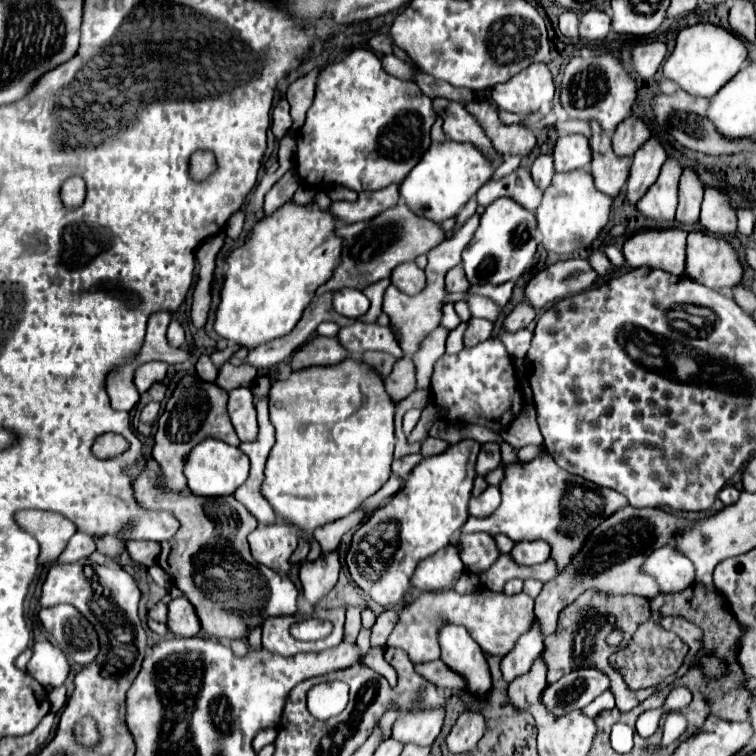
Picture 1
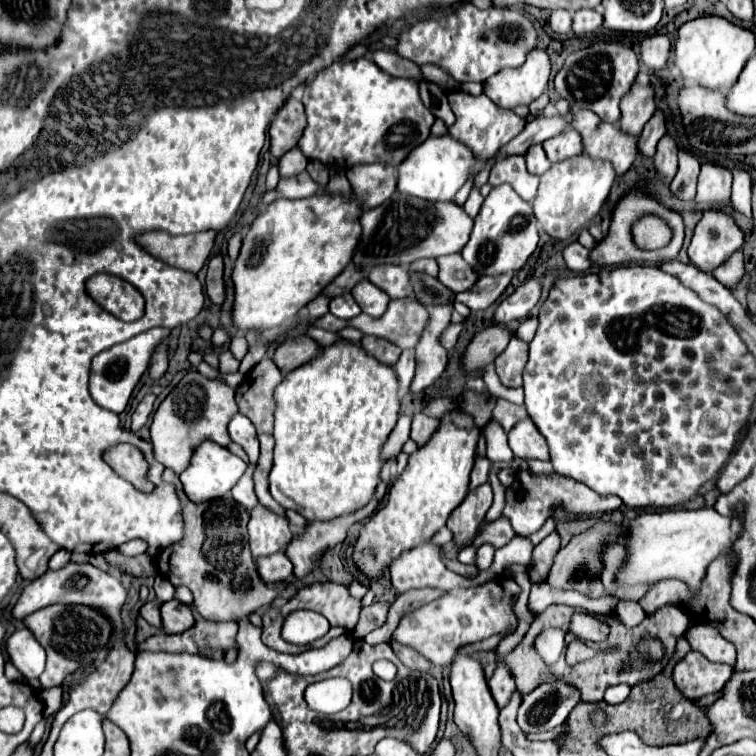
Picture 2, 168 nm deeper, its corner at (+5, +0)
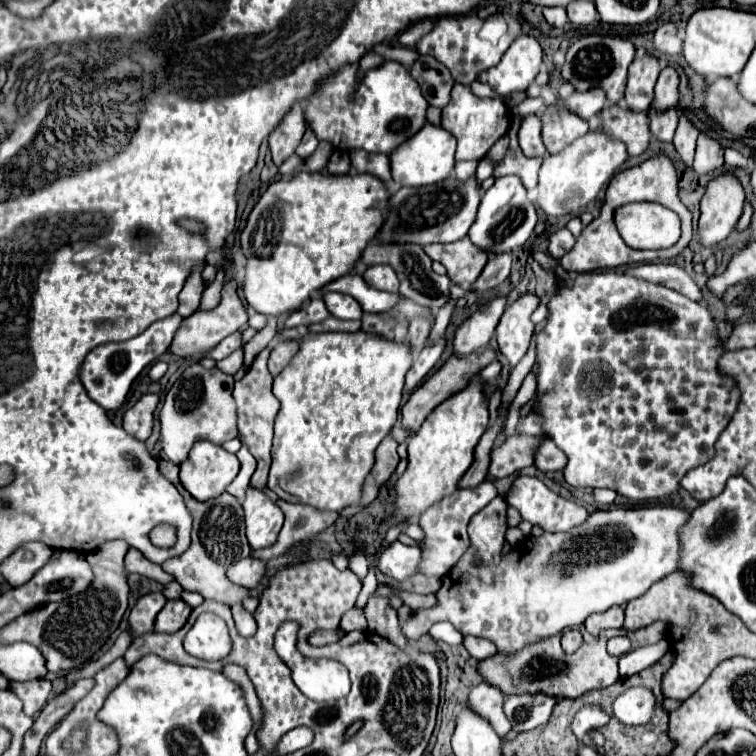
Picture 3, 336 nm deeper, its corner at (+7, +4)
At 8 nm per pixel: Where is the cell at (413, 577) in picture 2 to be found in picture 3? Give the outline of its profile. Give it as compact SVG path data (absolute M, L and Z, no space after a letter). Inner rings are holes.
M391 542L379 556L379 570L393 576L395 580L405 580L417 574L419 560L421 560L421 554L417 546Z

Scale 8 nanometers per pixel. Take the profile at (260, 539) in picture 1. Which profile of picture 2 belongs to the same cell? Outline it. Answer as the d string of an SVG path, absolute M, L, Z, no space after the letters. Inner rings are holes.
M261 504L259 508L255 508L255 512L251 512L247 530L249 530L249 548L253 558L285 550L293 540L293 532L289 530L287 518L271 514Z

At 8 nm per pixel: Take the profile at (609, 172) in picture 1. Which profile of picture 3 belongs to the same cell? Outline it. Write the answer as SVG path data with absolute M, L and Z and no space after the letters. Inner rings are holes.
M611 104L601 112L601 128L609 136L627 144L629 156L639 156L647 150L651 140L649 118L645 112L635 112L619 104Z

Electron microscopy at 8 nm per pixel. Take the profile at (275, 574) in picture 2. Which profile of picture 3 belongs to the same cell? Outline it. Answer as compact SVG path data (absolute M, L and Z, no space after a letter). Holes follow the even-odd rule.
M243 558L239 560L237 564L233 564L229 570L227 570L227 578L233 582L233 584L239 584L243 588L255 588L261 580L261 576L265 574L265 562L261 560L255 560L255 558Z

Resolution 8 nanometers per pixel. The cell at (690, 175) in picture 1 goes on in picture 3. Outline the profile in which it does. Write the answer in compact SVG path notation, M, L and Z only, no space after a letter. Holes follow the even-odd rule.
M679 110L679 126L677 126L673 144L675 144L675 150L679 152L681 160L685 162L685 166L691 166L691 164L693 164L693 154L695 154L695 140L697 140L697 136L699 136L697 126L685 116L685 112Z

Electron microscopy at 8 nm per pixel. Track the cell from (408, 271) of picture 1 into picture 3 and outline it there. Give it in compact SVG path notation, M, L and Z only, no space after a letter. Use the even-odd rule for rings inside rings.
M385 264L371 266L361 276L371 288L377 288L383 292L397 292L399 290L399 280L397 280L397 274L391 270L391 266L385 266Z

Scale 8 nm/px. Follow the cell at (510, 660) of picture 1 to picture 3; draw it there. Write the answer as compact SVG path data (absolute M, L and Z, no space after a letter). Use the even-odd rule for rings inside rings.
M483 682L475 686L469 694L469 708L477 716L487 720L495 728L501 740L505 740L505 734L511 730L511 724L509 720L505 720L505 714L503 714L503 702L505 702L505 694L497 692L497 688Z

